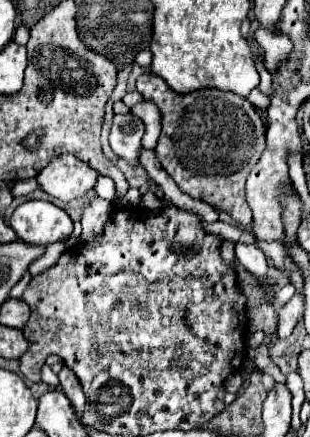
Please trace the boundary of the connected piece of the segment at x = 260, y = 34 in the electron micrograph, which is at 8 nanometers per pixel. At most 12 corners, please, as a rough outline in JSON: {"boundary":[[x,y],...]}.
{"boundary":[[260,27],[255,38],[270,73],[292,51],[286,35]]}

